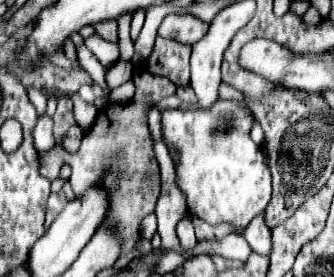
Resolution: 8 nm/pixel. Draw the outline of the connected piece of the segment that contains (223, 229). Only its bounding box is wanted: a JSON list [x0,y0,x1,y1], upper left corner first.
[187,211,234,241]

